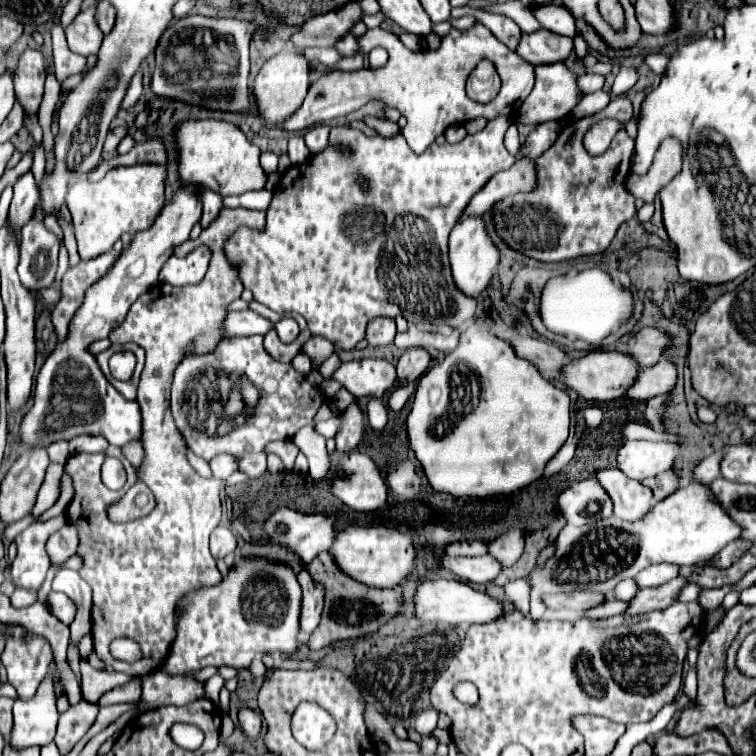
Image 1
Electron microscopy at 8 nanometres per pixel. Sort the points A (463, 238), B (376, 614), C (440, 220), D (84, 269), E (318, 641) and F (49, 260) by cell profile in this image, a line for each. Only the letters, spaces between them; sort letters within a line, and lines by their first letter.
A
B E
C
D
F

